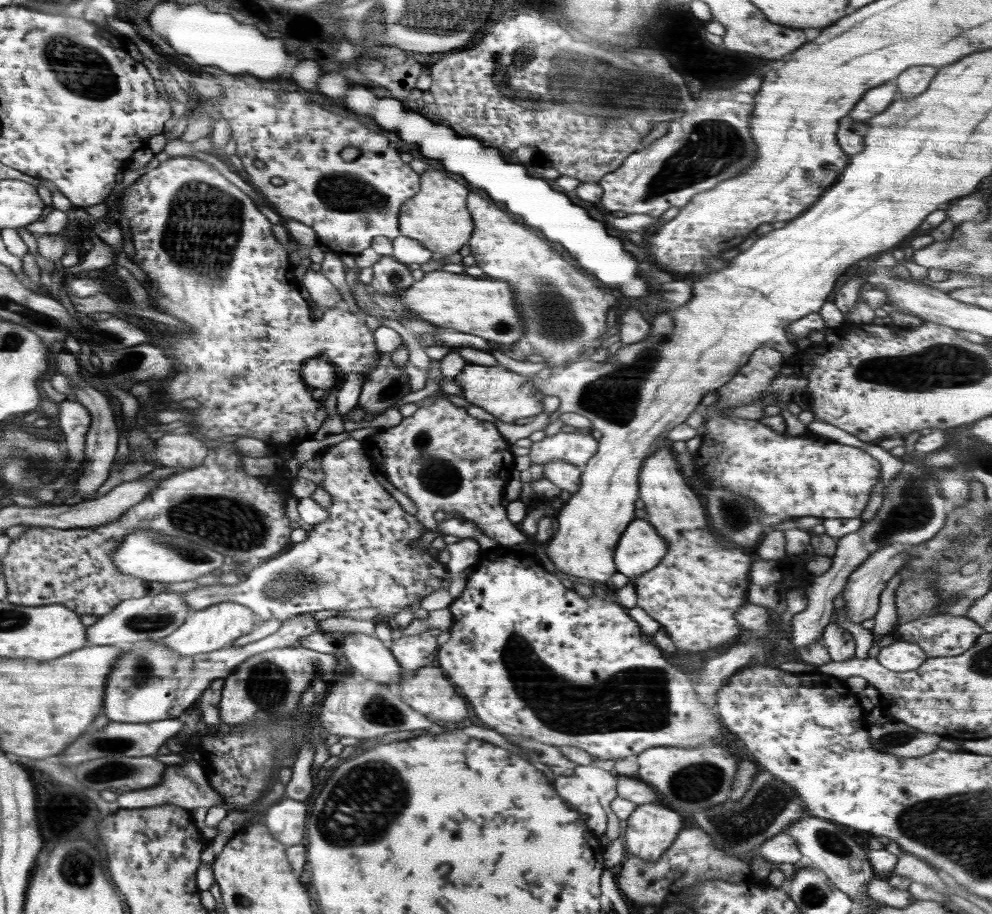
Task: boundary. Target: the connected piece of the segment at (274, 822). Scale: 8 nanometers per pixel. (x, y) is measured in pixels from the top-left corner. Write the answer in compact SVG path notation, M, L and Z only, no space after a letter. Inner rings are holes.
M284 798L268 809L265 825L276 840L291 847L305 840L305 822L306 804Z

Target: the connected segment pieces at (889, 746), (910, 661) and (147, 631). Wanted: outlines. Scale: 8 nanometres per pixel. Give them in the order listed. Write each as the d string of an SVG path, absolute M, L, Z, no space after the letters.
M870 721L868 734L872 749L902 758L922 757L938 748L940 736L926 734L902 722L874 724Z
M904 640L895 641L894 644L882 648L877 654L877 661L894 673L916 670L926 659L927 654L924 654L918 644Z
M173 591L155 596L144 595L142 598L129 598L117 605L109 614L98 617L88 626L88 646L104 646L104 644L132 644L144 640L160 641L172 635L190 616L190 609L184 602L183 593Z

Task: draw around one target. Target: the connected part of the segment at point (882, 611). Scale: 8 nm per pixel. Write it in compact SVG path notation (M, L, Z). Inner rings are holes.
M898 576L892 577L884 590L880 593L879 610L873 617L875 625L872 631L873 643L879 643L880 639L888 636L890 632L898 625L895 603L895 590L901 584Z

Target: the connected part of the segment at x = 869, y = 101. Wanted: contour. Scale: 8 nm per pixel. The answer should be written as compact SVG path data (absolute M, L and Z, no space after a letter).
M886 82L882 86L876 86L876 88L868 90L866 96L862 96L862 100L856 104L856 108L848 116L854 120L868 120L874 114L880 114L882 110L886 110L890 106L890 102L897 96L898 92L896 92L894 82Z

